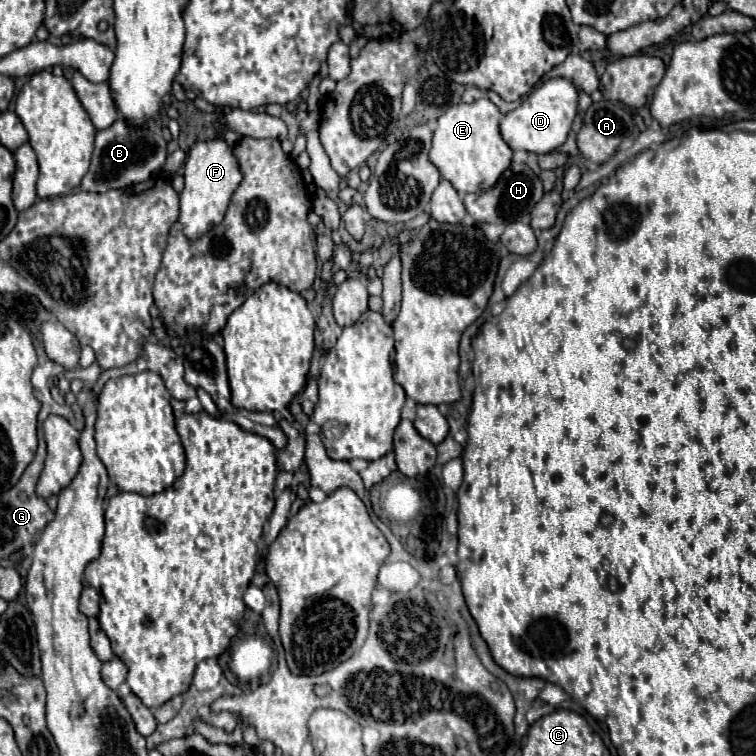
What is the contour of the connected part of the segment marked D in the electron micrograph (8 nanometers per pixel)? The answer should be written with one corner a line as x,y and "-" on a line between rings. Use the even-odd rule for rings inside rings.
551,78
539,84
519,108
505,114
501,120
501,136
509,144
511,150
527,150
535,154
547,154
557,150
565,140
577,116
577,100
579,88
573,80
567,78

